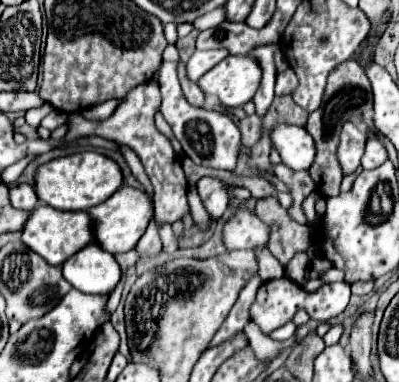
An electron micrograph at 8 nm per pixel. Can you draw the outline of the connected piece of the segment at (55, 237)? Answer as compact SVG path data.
M38 204L24 226L22 240L48 264L64 264L70 256L74 256L74 252L82 250L94 240L92 218L86 212L62 212L62 210L54 210L52 206Z

